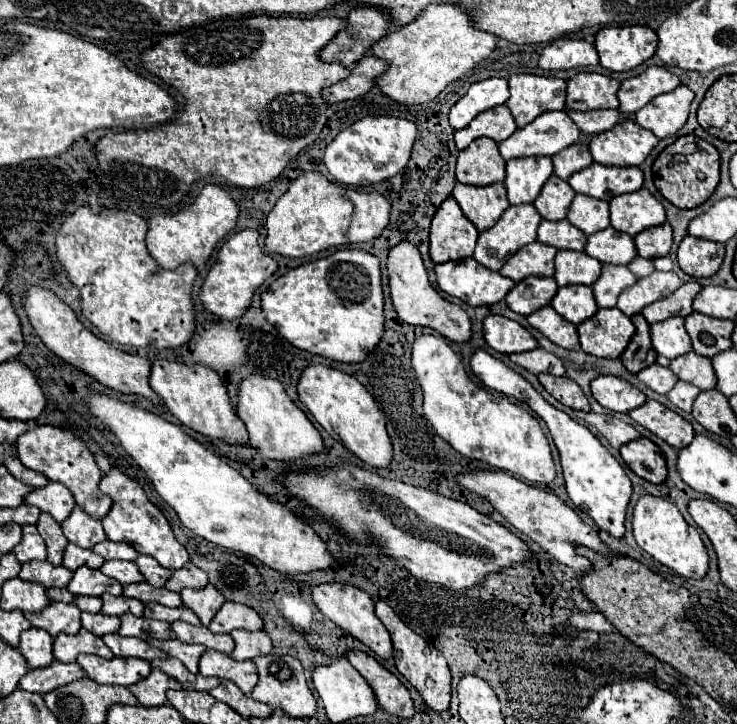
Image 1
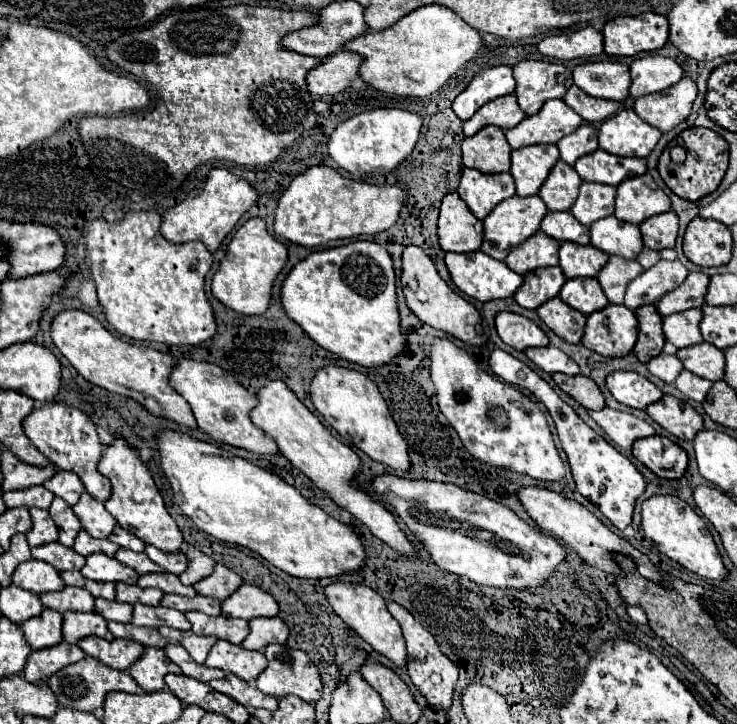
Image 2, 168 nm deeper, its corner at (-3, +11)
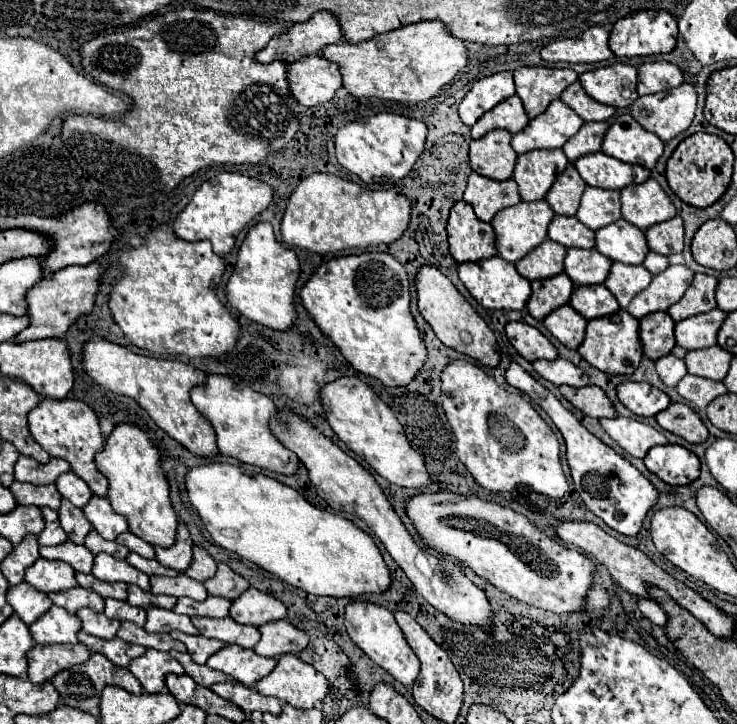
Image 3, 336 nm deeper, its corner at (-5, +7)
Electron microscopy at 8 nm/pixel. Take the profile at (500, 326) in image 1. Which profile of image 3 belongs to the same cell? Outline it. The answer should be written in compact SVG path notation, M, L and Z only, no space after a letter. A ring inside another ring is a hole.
M510 322L506 326L506 336L510 344L518 350L518 354L528 362L534 362L538 358L544 358L544 360L558 358L558 350L554 348L554 344L534 326L528 326L522 322Z

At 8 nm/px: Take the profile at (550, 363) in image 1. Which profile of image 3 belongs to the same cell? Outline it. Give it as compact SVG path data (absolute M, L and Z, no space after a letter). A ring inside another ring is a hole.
M558 358L558 360L536 360L534 362L534 370L548 382L552 382L554 386L562 386L562 384L568 384L572 388L582 388L582 386L588 386L590 380L588 376L574 364L570 364L568 360L564 358Z

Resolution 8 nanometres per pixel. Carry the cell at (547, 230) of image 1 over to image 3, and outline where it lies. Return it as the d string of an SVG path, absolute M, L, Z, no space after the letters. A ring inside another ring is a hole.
M554 216L548 226L548 238L566 248L594 248L594 232L576 216Z

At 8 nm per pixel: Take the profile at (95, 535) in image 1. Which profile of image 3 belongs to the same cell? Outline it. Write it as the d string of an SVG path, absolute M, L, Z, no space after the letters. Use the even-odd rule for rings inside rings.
M92 496L92 500L84 506L84 514L90 524L98 530L106 540L116 540L118 534L128 530L128 520L122 514L116 514L106 496Z

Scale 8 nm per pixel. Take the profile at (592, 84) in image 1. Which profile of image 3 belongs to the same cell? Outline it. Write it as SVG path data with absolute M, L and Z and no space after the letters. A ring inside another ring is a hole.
M612 64L580 76L584 90L602 104L626 108L636 98L636 68L630 64Z

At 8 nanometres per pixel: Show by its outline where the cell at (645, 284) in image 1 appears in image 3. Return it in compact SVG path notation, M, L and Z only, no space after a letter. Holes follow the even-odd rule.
M668 266L664 272L656 274L646 290L636 294L628 306L634 318L644 318L646 314L668 310L676 304L686 288L692 284L694 272L688 266Z

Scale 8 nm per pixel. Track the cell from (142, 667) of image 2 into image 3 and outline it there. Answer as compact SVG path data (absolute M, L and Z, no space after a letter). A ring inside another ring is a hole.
M146 650L142 656L134 658L128 666L128 670L138 678L138 682L142 684L142 688L150 694L156 694L164 688L164 678L170 672L168 662L172 662L174 658L168 652L160 652L160 650Z

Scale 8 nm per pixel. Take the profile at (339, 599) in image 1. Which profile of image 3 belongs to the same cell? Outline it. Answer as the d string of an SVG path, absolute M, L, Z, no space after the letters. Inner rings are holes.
M352 602L346 606L344 620L346 620L348 636L372 662L376 662L380 668L392 674L400 684L404 686L414 684L420 672L420 660L414 656L412 648L406 644L406 638L402 636L402 630L398 628L394 614L390 610L370 602Z

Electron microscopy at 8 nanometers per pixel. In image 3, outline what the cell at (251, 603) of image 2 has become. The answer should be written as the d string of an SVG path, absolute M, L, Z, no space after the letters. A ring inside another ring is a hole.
M248 588L240 598L232 602L230 616L238 624L262 626L266 622L286 618L286 606L270 594L264 594L256 588Z

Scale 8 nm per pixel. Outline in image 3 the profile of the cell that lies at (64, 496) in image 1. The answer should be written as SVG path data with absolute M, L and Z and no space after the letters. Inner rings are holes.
M66 472L56 480L56 486L64 498L68 498L78 508L84 508L88 500L92 498L92 490L86 486L82 478L78 478L74 472Z

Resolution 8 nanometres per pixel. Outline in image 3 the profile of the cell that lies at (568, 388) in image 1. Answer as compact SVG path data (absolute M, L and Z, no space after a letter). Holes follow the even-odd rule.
M562 386L560 388L562 396L578 410L582 410L590 418L614 418L616 410L608 396L594 386L584 386L584 388L570 388Z

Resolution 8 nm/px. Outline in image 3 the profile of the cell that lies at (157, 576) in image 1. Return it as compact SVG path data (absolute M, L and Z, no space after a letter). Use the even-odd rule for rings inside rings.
M184 522L178 524L178 534L176 534L176 542L170 548L156 548L156 558L160 564L174 568L178 572L184 572L190 562L192 562L192 538L188 532L188 526Z

